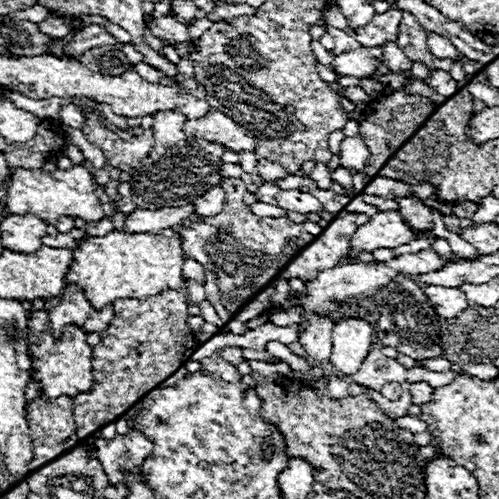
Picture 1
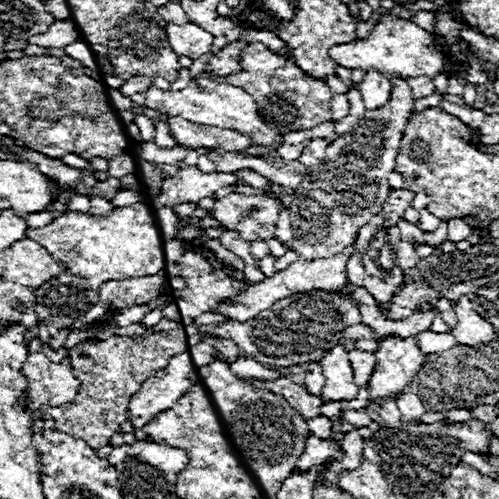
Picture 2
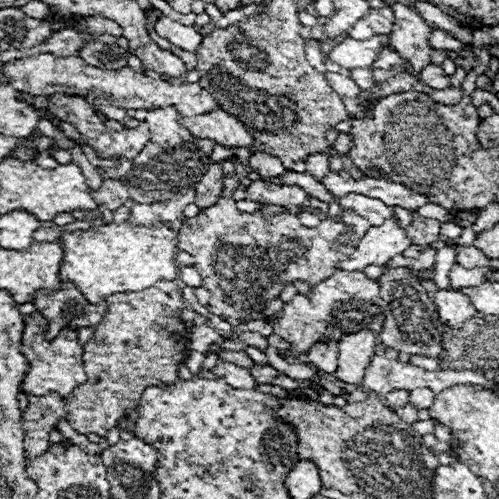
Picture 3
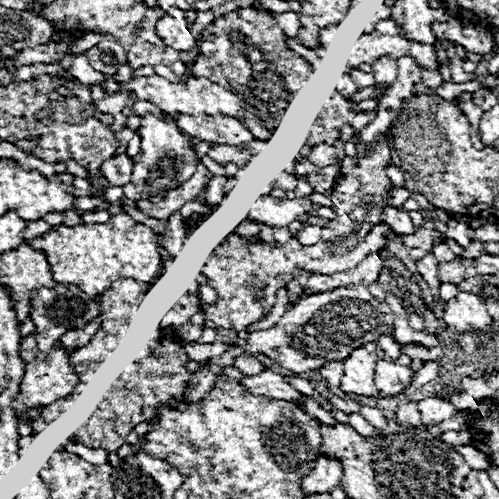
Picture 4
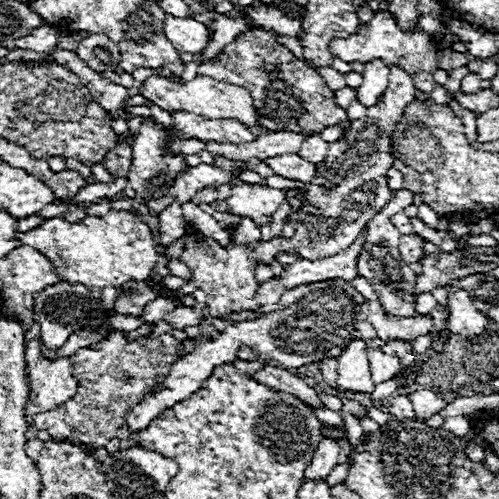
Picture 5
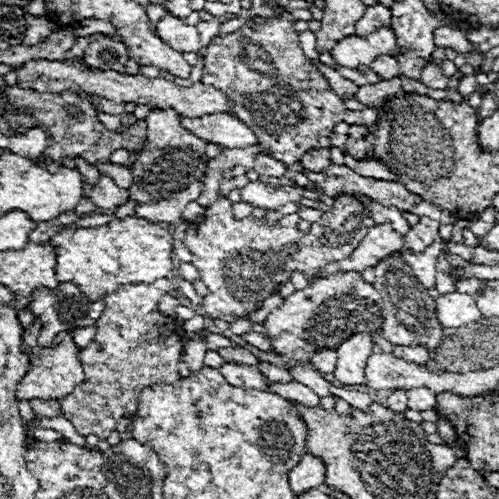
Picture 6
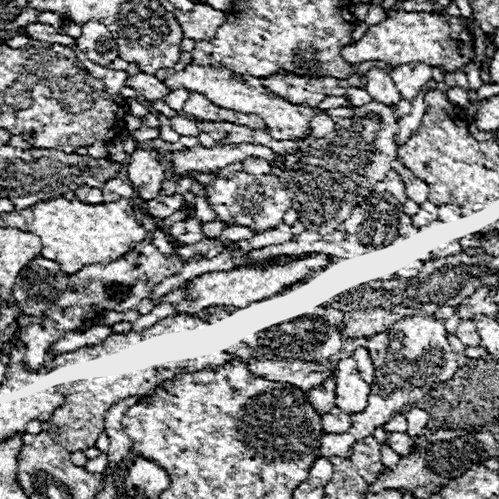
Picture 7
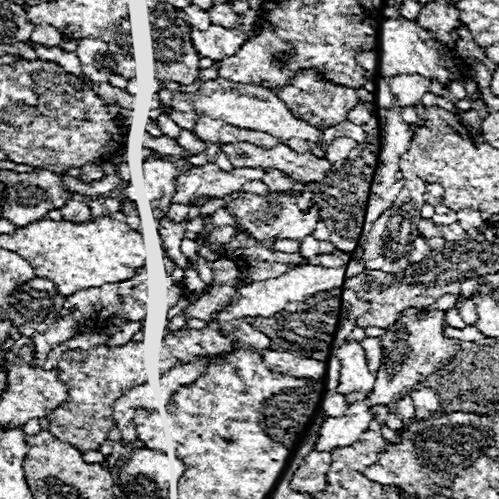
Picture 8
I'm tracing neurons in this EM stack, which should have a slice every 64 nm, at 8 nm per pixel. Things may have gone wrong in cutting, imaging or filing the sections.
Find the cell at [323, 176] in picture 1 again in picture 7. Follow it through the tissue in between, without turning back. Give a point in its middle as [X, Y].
[322, 124]

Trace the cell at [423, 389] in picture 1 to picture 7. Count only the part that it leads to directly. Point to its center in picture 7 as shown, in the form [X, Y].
[417, 420]

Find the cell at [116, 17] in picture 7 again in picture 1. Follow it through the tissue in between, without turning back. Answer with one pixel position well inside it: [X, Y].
[117, 0]

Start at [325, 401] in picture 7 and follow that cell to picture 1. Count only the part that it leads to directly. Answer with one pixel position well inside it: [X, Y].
[316, 341]

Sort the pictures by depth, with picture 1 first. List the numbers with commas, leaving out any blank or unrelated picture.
1, 3, 6, 4, 5, 2, 8, 7

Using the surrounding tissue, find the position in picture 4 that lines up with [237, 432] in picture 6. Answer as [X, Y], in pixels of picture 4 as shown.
[247, 442]

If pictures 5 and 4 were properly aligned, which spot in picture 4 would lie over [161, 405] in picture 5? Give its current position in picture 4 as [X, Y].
[167, 414]

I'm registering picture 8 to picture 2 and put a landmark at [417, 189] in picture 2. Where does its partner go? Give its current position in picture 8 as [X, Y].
[433, 182]

